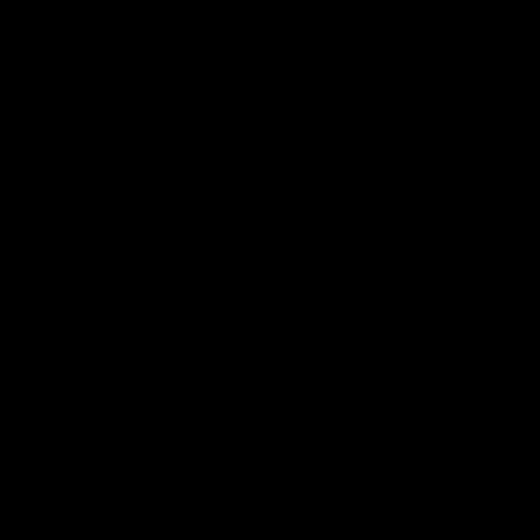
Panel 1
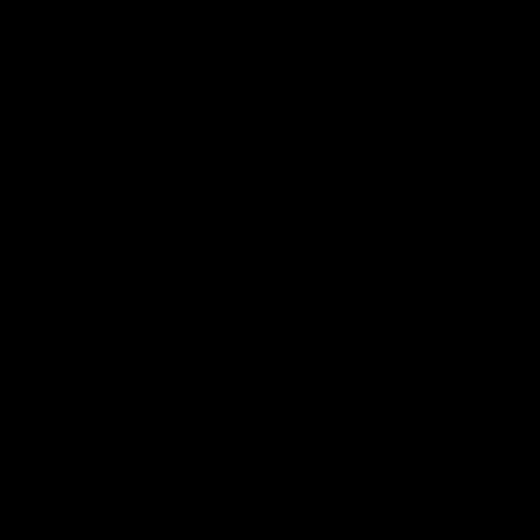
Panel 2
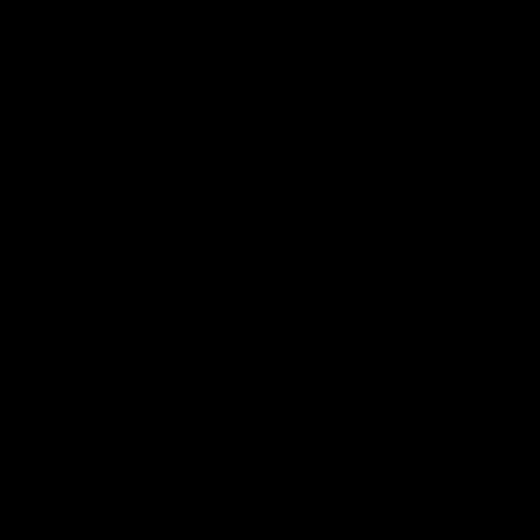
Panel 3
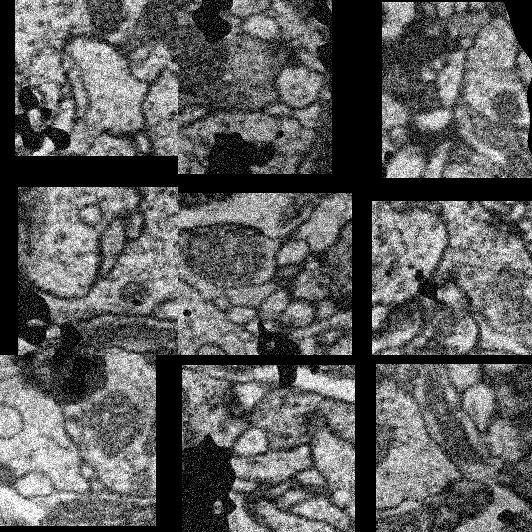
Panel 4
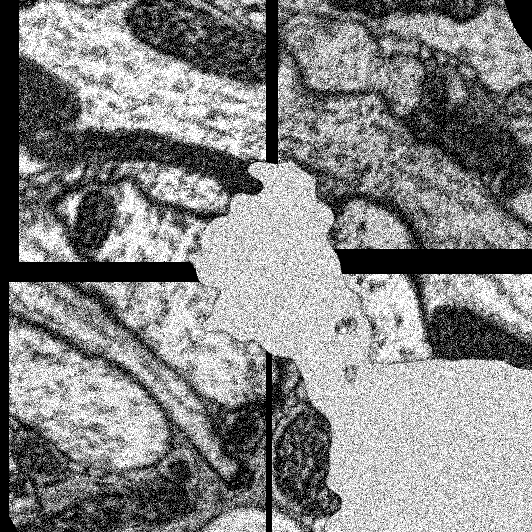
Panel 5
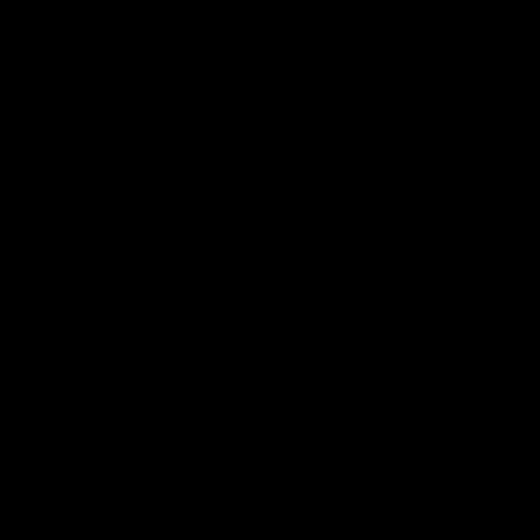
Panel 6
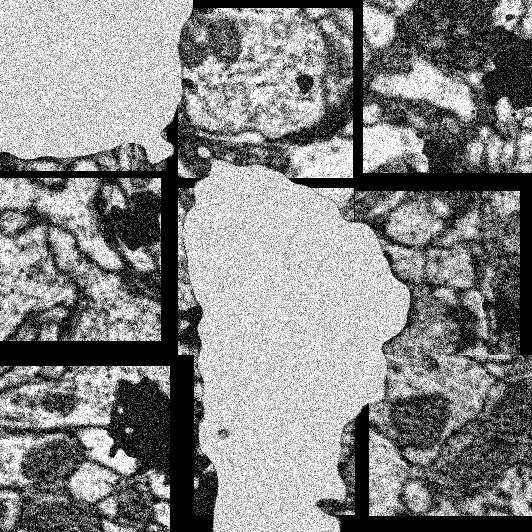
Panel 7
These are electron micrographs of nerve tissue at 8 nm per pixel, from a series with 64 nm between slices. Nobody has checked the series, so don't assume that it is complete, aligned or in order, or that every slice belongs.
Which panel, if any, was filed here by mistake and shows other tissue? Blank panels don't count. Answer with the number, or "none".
5

